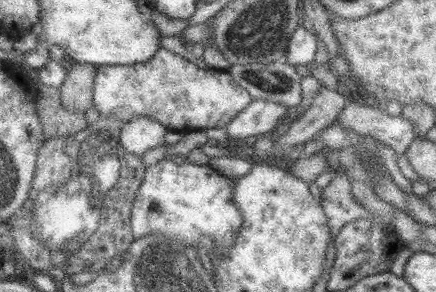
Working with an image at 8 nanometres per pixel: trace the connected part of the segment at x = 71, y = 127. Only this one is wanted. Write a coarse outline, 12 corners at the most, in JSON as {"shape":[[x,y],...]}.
{"shape":[[42,85],[37,110],[49,139],[88,126],[85,112],[68,110],[61,89]]}

